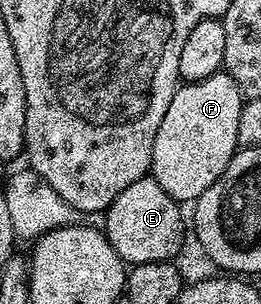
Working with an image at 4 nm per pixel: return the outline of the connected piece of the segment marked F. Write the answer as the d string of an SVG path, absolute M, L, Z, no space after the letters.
M225 72L200 82L188 82L176 90L173 100L169 100L165 120L157 128L149 171L170 198L180 204L194 203L225 172L229 160L240 149L237 120L241 120L244 101L237 84Z

